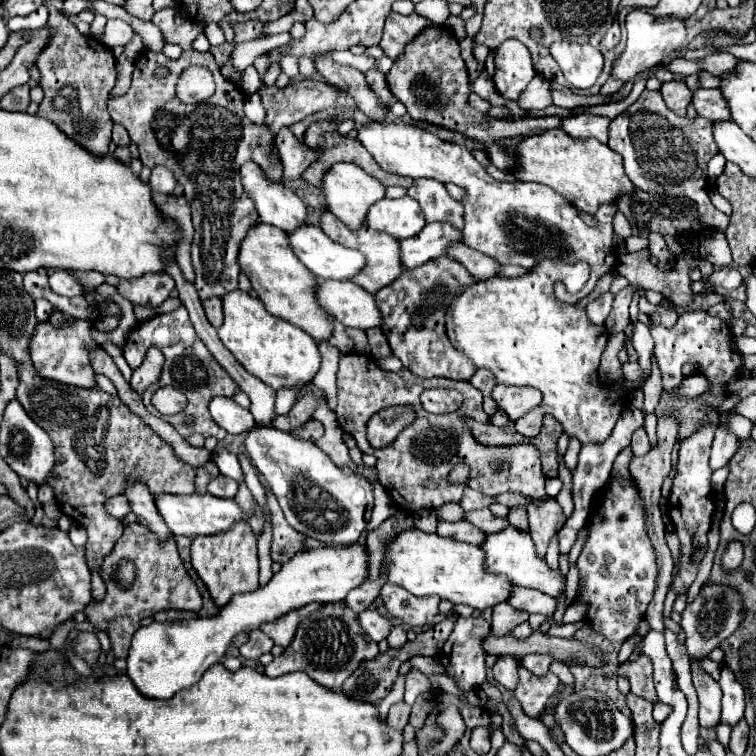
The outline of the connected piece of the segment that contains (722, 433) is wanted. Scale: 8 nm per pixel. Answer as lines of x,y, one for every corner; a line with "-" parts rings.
717,428
713,438
713,448
711,448
711,458
709,458
709,468
711,470
723,468
729,462
729,456
737,452
737,444
739,444
739,438
735,434
727,432
725,428

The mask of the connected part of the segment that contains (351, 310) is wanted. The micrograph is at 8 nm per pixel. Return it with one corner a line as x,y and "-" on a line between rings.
323,280
315,286
315,292
321,308
343,326
361,330
381,326
373,294
365,292
361,286
341,280

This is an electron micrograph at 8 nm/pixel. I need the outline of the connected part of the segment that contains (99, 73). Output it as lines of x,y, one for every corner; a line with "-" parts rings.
49,8
49,22
53,34
47,46
37,56
37,68
41,72
41,88
45,92
39,104
37,116
51,120
67,138
83,146
95,156
107,156
111,142
113,122
107,114
107,98
117,80
115,56
105,44
95,38
83,38
73,22
69,22
59,10

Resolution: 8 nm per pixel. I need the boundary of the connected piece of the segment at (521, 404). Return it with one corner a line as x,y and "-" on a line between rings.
497,384
491,392
491,398
497,402
501,410
507,412
511,420
519,420
533,408
541,406
541,392
531,386
521,386
521,388
505,388
503,384

